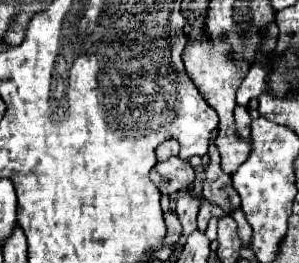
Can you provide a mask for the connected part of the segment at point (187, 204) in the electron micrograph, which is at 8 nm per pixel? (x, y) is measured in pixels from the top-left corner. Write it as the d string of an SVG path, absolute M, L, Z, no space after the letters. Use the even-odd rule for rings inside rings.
M192 190L190 192L184 192L178 202L176 202L176 214L182 222L182 234L188 236L196 230L196 216L198 216L198 210L200 210L200 196L194 194Z

